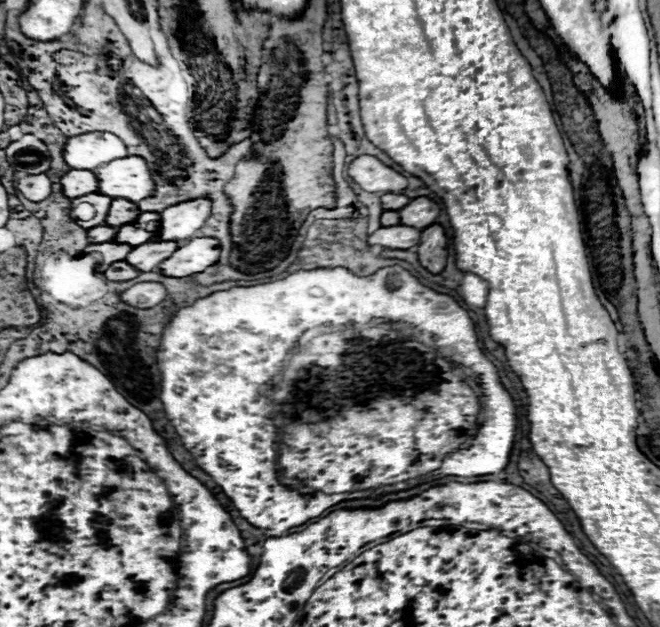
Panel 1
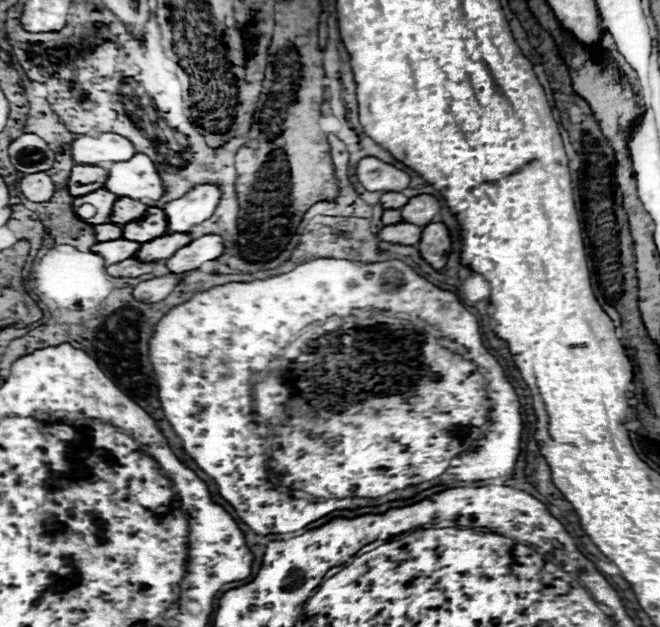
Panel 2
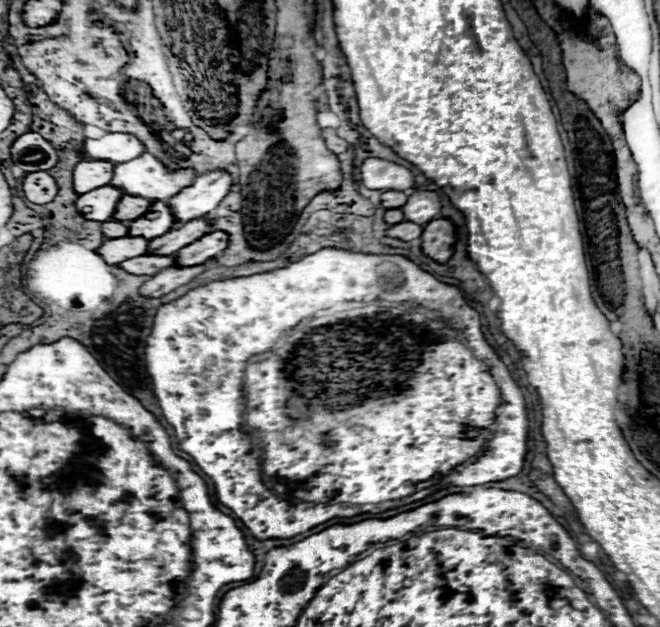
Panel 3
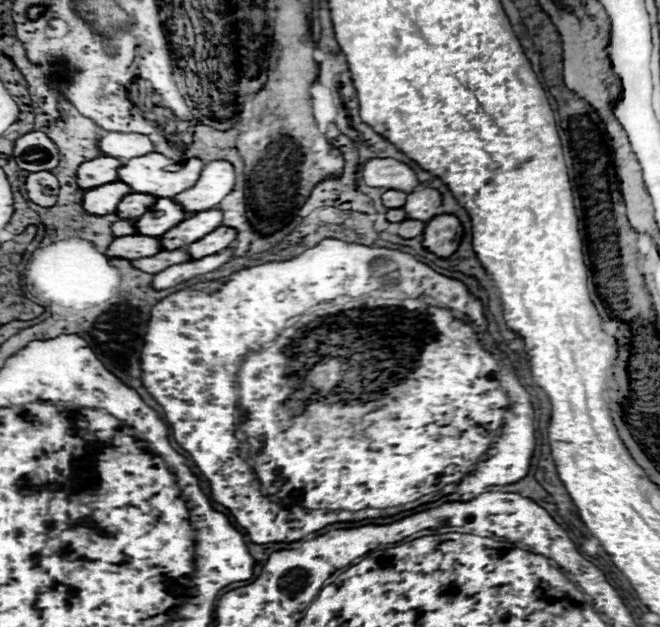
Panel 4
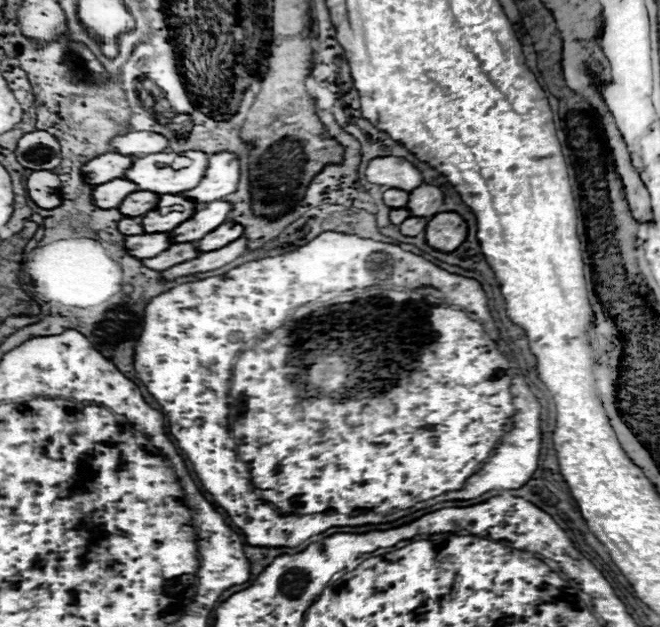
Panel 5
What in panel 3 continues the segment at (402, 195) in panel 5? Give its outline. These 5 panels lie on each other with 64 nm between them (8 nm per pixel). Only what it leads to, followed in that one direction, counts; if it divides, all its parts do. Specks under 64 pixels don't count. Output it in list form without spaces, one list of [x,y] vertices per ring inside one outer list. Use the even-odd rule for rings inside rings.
[[[384,192],[382,194],[382,206],[384,208],[402,208],[406,204],[408,196],[404,192]]]

